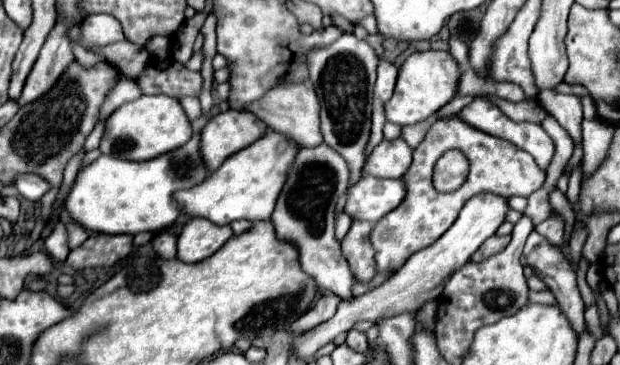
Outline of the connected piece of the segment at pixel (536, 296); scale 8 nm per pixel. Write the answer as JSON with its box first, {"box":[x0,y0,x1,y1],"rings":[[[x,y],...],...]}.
{"box":[528,291,556,305],"rings":[[[530,291],[528,293],[528,301],[532,303],[544,303],[544,305],[552,305],[556,299],[550,291]]]}

